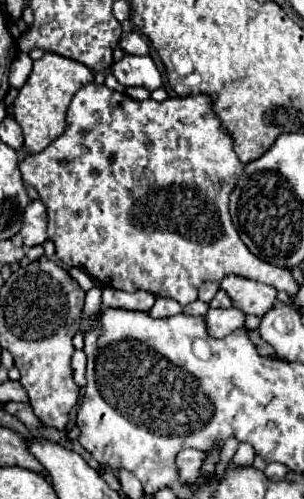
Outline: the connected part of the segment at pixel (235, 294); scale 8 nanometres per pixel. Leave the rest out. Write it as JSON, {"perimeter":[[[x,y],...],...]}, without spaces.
{"perimeter":[[[226,275],[220,283],[220,289],[228,293],[234,307],[238,307],[248,315],[260,315],[260,317],[274,307],[276,293],[278,293],[270,285],[246,277],[238,277],[238,275]]]}

